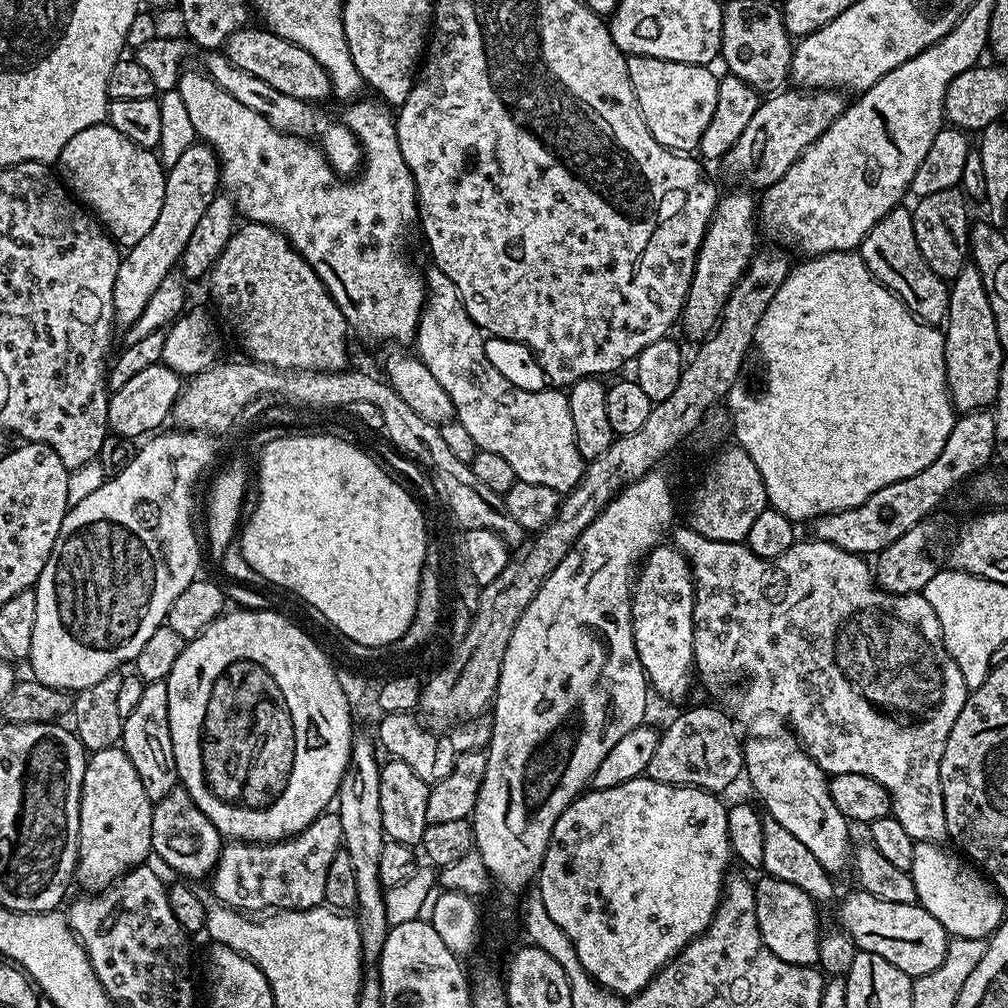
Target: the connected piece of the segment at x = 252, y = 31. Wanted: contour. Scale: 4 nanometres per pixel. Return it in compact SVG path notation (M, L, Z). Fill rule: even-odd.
M245 26L237 32L230 33L222 45L222 52L234 66L246 70L247 74L252 74L255 78L260 78L262 82L268 82L274 89L292 98L322 102L320 100L333 95L332 83L326 70L322 70L322 66L318 66L318 61L310 54L306 54L302 46L294 46L294 42L268 31L263 26L252 27Z

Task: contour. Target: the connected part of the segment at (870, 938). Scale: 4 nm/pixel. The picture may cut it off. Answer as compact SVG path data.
M855 891L840 904L839 927L848 933L859 951L878 954L913 978L930 974L930 970L942 966L950 937L934 914L920 907L919 903L882 902L882 898L874 898L874 894Z

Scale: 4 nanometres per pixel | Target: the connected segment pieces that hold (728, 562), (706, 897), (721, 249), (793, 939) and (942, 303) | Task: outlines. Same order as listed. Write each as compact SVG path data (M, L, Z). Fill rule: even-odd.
M673 527L670 532L671 543L688 560L692 567L692 582L696 589L694 598L694 646L692 658L698 680L708 688L728 688L728 696L736 703L735 715L744 720L752 720L755 716L777 716L789 724L791 735L799 740L804 751L829 777L838 774L866 774L866 778L874 778L888 792L890 812L898 822L902 822L902 830L910 834L914 842L921 844L940 844L949 839L946 830L946 814L942 802L942 786L940 785L940 763L946 746L946 738L950 738L950 730L968 700L969 689L962 678L962 670L958 670L958 662L950 658L942 638L942 626L938 622L938 614L934 614L934 606L926 602L923 594L911 592L905 596L884 592L877 586L873 569L859 552L847 552L825 540L809 538L801 539L790 546L786 554L778 554L778 558L762 558L748 549L744 542L718 542L714 538L706 538L690 527Z
M645 774L622 782L622 786L585 791L577 796L570 806L566 806L566 810L562 810L562 814L554 822L554 830L550 834L550 842L546 846L538 877L539 898L546 906L546 914L550 914L550 918L554 918L554 922L558 922L558 926L570 938L578 954L578 962L582 964L586 974L590 974L590 978L594 978L614 995L621 998L637 996L695 936L701 936L706 926L710 926L716 907L720 905L720 897L724 894L724 881L730 872L728 860L733 859L726 830L728 808L720 799L717 793L701 788L683 788L677 784L654 782Z
M751 191L748 192L728 192L725 196L723 193L717 199L716 211L712 213L712 221L708 223L702 238L702 246L696 255L692 285L684 299L682 313L684 332L695 342L703 341L717 327L724 303L758 251L758 200L755 195L751 196Z
M764 874L761 880L755 881L756 889L756 917L758 930L762 934L762 942L770 946L782 962L791 964L816 964L818 946L822 935L820 920L816 917L817 901L813 900L806 890L794 886L790 882L782 882L778 878Z
M897 206L880 219L861 242L858 255L864 259L870 274L880 284L885 284L902 303L924 324L940 326L948 315L949 281L942 279L922 258L918 250L918 238L914 238L914 222L911 211Z

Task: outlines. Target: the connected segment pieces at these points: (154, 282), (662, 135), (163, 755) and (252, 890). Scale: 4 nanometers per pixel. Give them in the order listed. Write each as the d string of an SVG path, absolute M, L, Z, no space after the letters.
M203 142L192 143L167 169L164 181L166 194L162 198L162 210L154 226L133 248L123 253L118 266L118 278L114 278L114 320L121 329L127 330L139 321L140 315L154 292L166 284L168 275L180 263L182 250L190 242L190 234L198 218L206 214L206 206L221 191L220 160L216 151Z
M649 56L629 59L630 82L646 126L656 141L672 152L692 154L699 149L700 139L714 115L718 99L720 81L712 70L703 64L670 62Z
M150 680L145 683L142 699L135 704L134 711L124 718L122 747L130 762L134 762L138 778L142 778L142 790L146 790L146 798L153 802L161 800L178 786L174 742L170 738L170 694L167 680Z
M326 810L310 826L274 844L250 844L246 840L225 843L220 850L210 883L219 903L245 914L269 910L306 910L324 904L326 870L342 851L342 822L335 811Z

